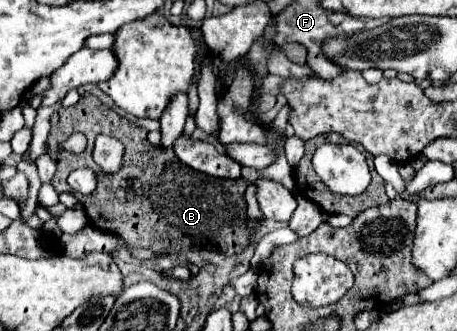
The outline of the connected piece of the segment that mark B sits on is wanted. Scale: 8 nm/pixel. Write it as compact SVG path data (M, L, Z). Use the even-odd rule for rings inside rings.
M84 93L74 107L58 109L60 121L50 131L48 151L54 155L58 171L52 179L52 185L62 193L62 179L78 167L90 167L98 173L98 187L88 197L76 197L100 231L112 231L120 235L130 249L150 249L154 253L166 249L180 253L184 249L208 249L222 255L242 253L254 231L260 227L260 221L250 221L246 213L244 191L248 183L240 179L216 179L204 173L198 173L178 161L172 149L154 147L146 139L146 129L130 123L126 117L120 117L114 109L108 109L92 93ZM72 133L84 133L88 143L82 153L62 151L56 153L58 141L66 141ZM98 135L116 137L124 145L122 169L116 173L104 173L92 159L92 143Z

